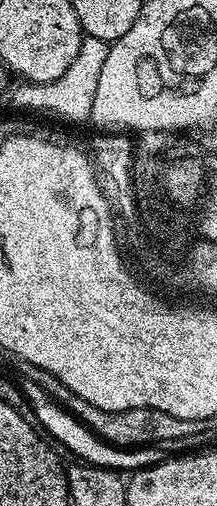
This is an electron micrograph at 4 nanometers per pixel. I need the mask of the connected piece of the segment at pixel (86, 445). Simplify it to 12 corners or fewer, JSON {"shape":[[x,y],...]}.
{"shape":[[38,384],[20,387],[45,433],[83,463],[135,472],[166,458],[160,446],[114,447]]}

